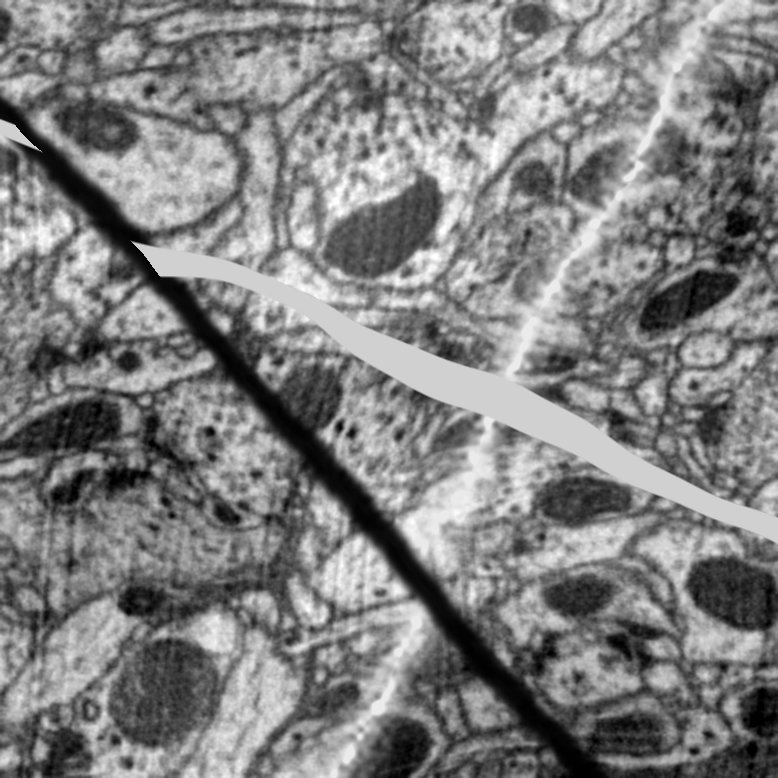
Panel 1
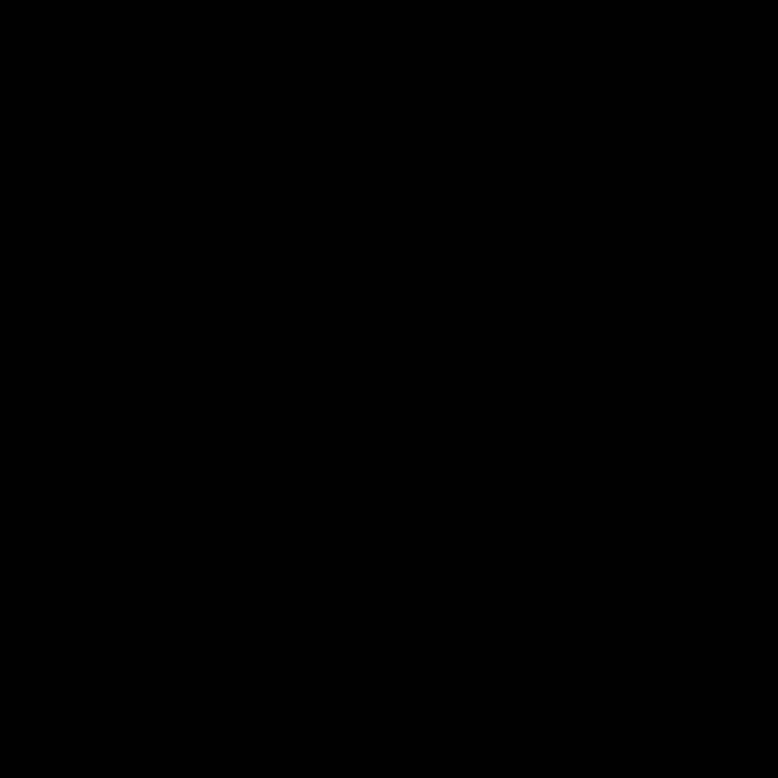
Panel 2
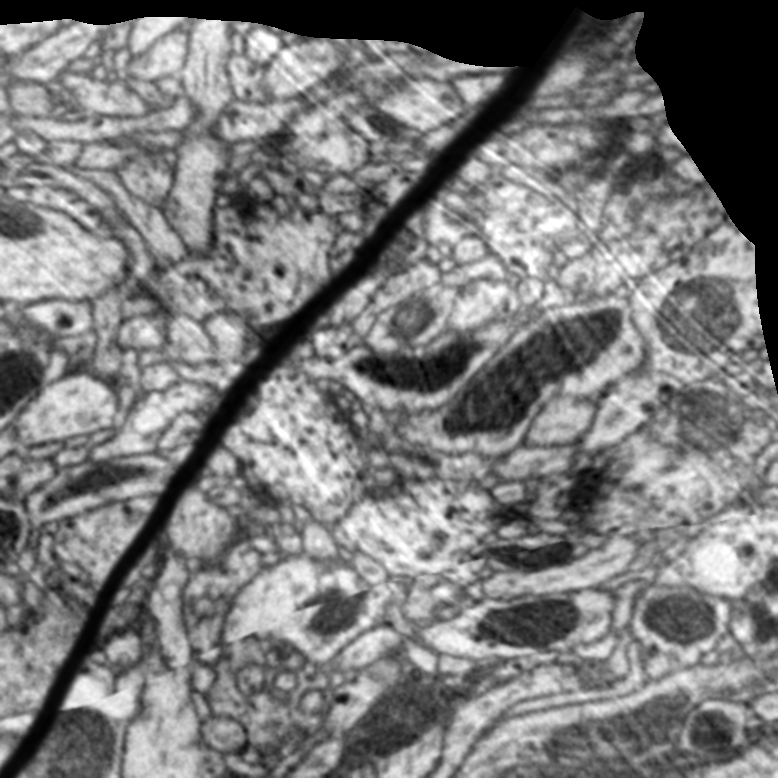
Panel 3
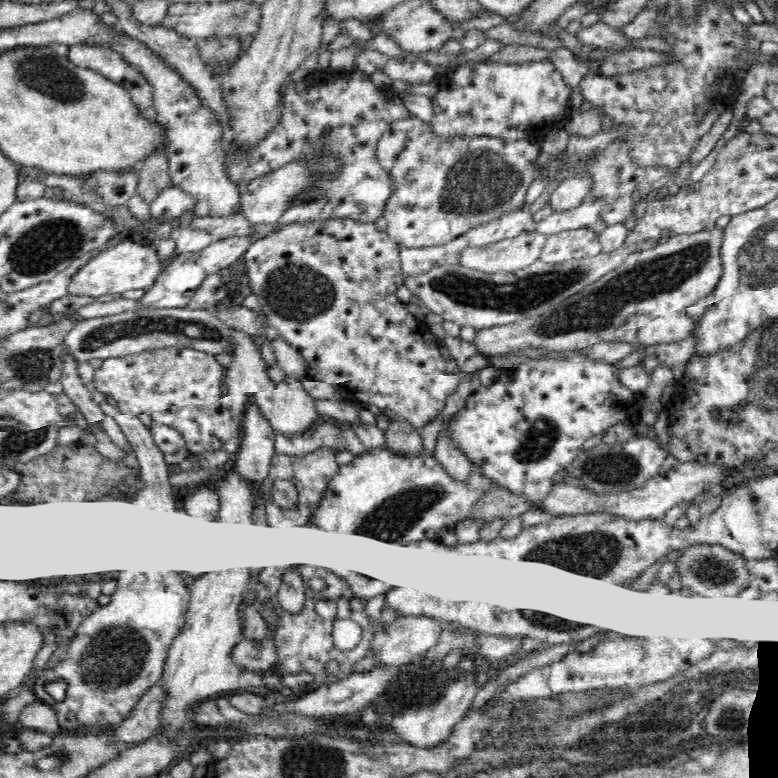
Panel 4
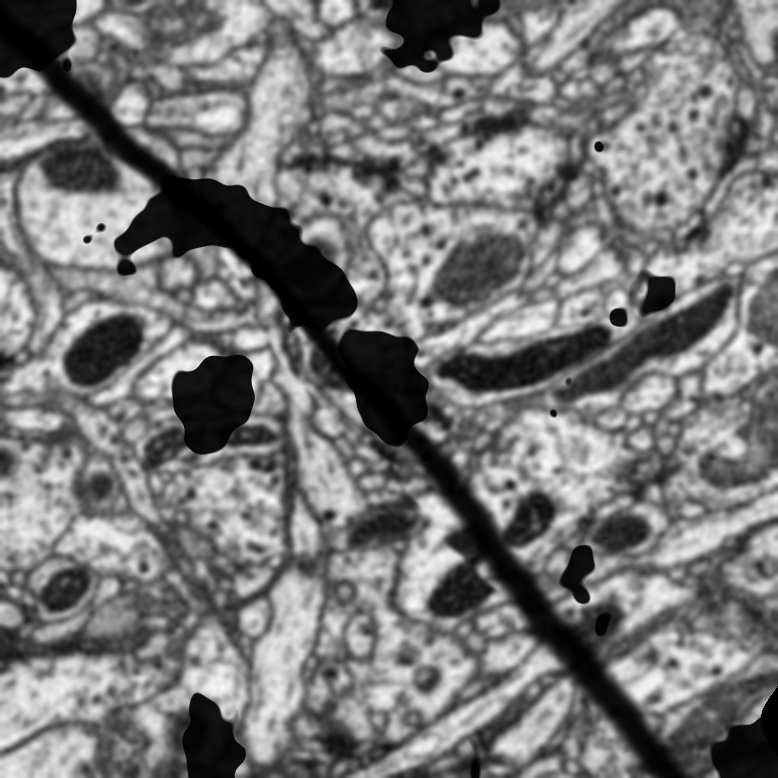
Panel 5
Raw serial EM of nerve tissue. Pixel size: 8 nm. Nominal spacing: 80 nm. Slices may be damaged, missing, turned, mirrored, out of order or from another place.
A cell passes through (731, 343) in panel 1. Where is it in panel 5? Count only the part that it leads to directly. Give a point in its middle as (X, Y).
(653, 393)

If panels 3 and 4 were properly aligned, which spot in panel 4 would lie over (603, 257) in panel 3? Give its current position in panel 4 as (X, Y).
(693, 201)

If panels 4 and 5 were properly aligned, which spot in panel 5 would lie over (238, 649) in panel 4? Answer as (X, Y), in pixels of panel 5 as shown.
(308, 716)

